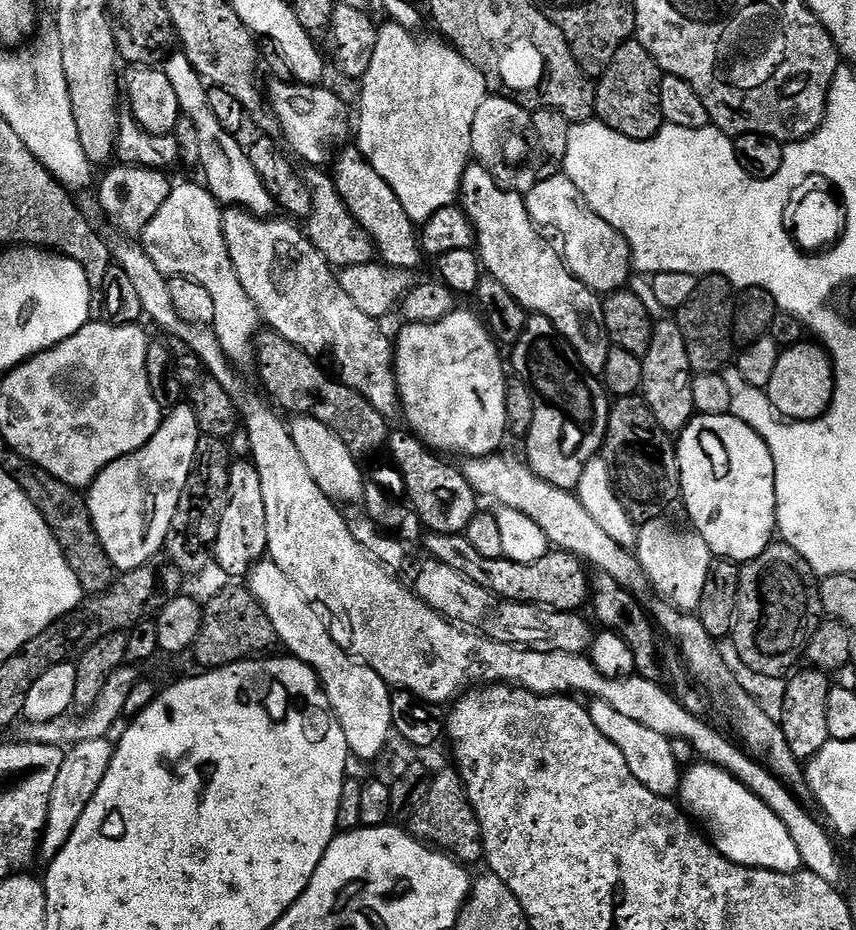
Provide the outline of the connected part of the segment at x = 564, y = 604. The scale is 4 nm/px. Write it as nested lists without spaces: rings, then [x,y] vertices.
[[[429,535],[428,552],[437,564],[458,570],[465,580],[482,586],[487,592],[502,600],[513,600],[515,604],[539,604],[553,612],[576,612],[590,600],[590,576],[585,565],[577,556],[559,550],[549,551],[538,562],[519,564],[513,560],[482,558],[474,546],[470,546],[467,535],[437,536]]]

